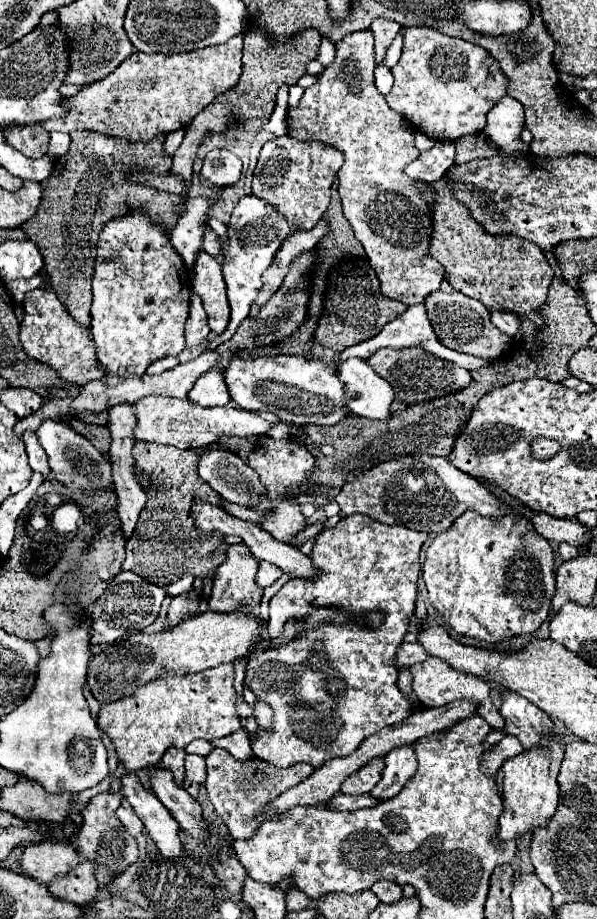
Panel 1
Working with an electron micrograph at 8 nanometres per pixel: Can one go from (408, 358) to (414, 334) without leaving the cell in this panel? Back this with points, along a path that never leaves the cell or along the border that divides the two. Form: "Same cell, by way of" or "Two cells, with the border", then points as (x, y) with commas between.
Two cells, with the border (369, 357), (381, 348), (389, 347), (402, 350), (415, 347), (426, 350), (434, 355), (434, 357), (438, 357), (438, 359), (449, 361)

